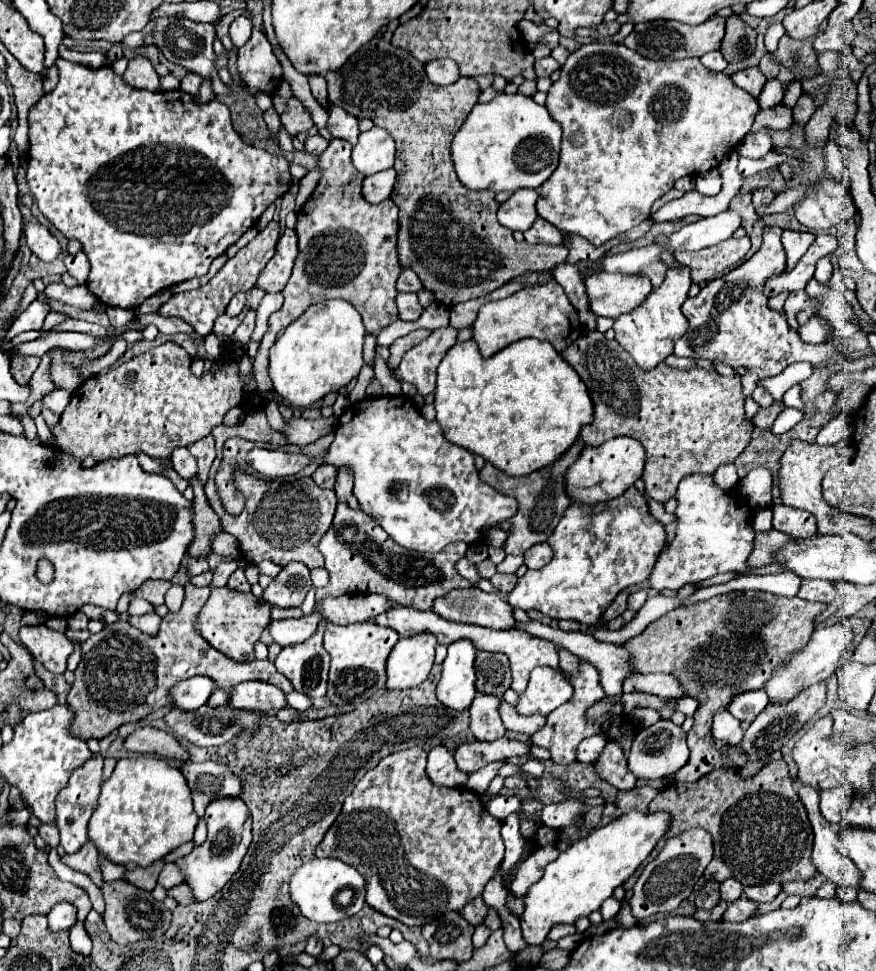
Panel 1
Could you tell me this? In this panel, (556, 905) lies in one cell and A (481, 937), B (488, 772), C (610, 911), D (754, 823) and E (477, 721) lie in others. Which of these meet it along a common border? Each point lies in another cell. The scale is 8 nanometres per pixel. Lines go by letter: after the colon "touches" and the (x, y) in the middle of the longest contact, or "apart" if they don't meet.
A: apart
B: apart
C: touches (604, 900)
D: touches (671, 819)
E: apart

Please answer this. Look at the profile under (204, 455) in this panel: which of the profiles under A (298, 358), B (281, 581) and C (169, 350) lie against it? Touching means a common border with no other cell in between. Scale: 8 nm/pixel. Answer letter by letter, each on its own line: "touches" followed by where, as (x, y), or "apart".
A: apart
B: apart
C: touches (199, 438)

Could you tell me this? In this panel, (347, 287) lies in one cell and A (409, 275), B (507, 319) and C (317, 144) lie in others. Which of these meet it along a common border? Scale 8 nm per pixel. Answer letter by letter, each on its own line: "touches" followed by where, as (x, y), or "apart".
A: touches (396, 280)
B: apart
C: touches (324, 149)

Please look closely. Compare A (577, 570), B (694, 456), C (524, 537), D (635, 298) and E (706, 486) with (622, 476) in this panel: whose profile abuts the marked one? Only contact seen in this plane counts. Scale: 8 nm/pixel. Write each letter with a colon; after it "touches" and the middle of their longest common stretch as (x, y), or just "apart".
A: touches (583, 503)
B: touches (626, 436)
C: touches (566, 473)
D: apart
E: apart

